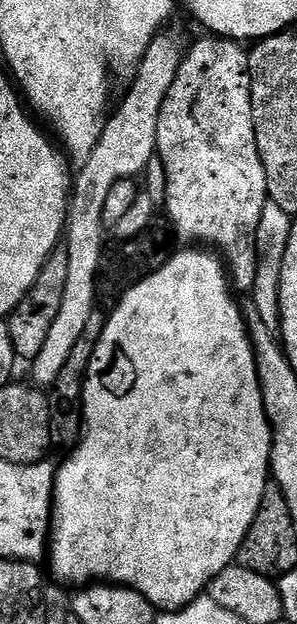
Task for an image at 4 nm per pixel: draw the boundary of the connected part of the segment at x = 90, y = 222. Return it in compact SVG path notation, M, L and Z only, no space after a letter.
M163 31L150 43L146 55L134 74L134 81L123 103L110 114L103 126L101 137L89 155L89 160L78 168L73 179L71 197L67 205L67 226L65 228L65 250L69 257L69 275L65 280L65 293L61 296L61 309L57 312L49 337L41 345L41 353L30 364L31 375L40 388L50 388L57 381L57 373L65 369L73 345L77 345L85 324L97 309L95 278L99 275L99 263L103 260L103 218L105 200L109 189L119 180L138 176L156 156L157 123L160 121L161 105L177 77L179 67L185 58L185 46L175 35Z

